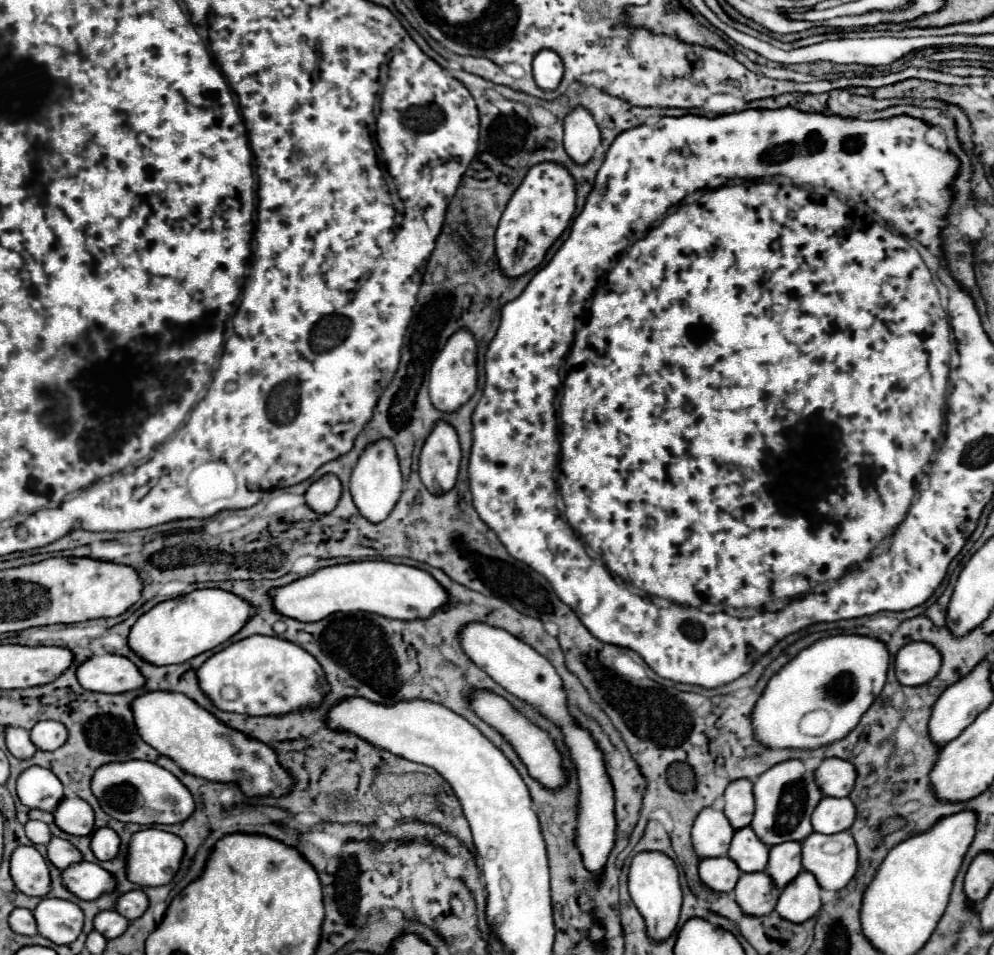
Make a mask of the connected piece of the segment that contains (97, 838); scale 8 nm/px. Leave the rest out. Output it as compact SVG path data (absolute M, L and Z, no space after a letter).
M102 827L102 829L96 829L92 833L90 847L92 847L92 853L96 855L98 861L108 861L118 853L120 839L110 827Z

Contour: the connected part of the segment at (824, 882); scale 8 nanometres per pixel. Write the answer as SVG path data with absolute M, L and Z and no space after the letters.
M848 831L834 835L812 833L802 841L802 867L814 873L822 889L840 891L858 867L858 849Z

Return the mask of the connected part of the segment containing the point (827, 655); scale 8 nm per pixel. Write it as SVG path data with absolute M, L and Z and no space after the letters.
M834 635L800 651L776 673L752 711L756 739L766 747L816 749L846 737L886 683L890 653L876 637Z

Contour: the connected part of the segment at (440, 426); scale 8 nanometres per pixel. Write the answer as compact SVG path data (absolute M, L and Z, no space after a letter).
M438 421L420 453L420 479L430 493L446 493L454 487L462 459L458 433L450 423Z

